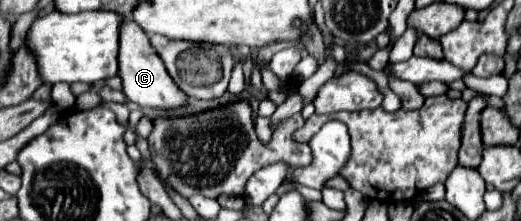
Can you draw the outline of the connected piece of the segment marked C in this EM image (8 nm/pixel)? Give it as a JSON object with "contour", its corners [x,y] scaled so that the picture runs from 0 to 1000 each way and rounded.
{"contour":[[[242,72],[234,90],[234,118],[226,136],[230,208],[226,208],[226,344],[234,353],[234,416],[242,443],[261,462],[273,489],[334,489],[353,471],[357,434],[345,416],[345,398],[330,371],[322,344],[307,253],[288,217],[284,163],[273,145],[273,127],[253,90],[253,72]]]}

